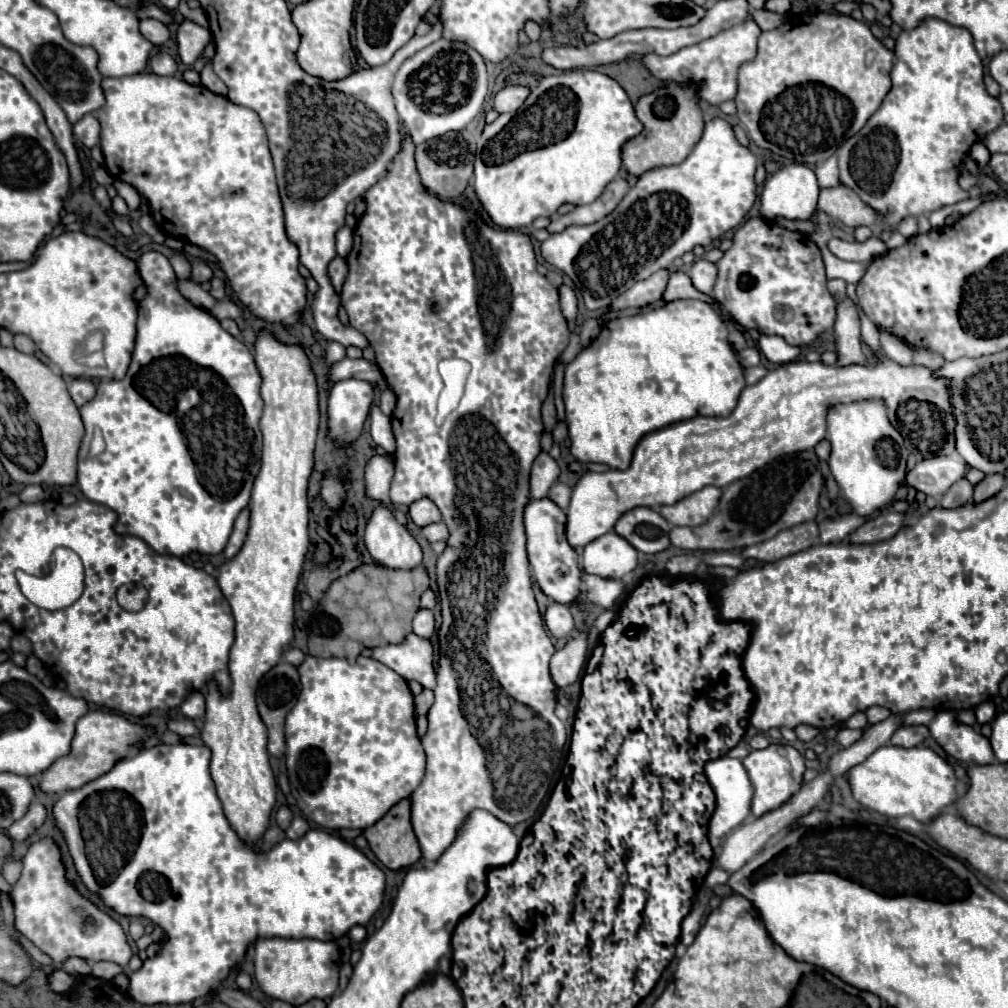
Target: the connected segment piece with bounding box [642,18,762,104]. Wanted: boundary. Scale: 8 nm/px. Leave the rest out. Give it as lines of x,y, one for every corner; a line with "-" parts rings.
750,18
738,26
732,26
730,30
724,30
722,34
716,34
714,38
702,40
700,44
686,46
678,50
672,56
656,56
648,54
642,58
642,64
660,80
676,80
676,82
698,82
700,84
700,98
708,104
722,104
726,100
732,100
736,96
736,74
742,62
750,62
756,54
756,42
760,36
758,24

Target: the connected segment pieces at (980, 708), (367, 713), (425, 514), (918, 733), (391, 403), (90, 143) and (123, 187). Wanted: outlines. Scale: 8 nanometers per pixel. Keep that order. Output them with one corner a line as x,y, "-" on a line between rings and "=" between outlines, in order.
991,699
982,702
975,708
976,720
980,725
990,723
996,717
996,714
996,706
=
306,656
304,662
298,666
300,674
300,696
296,706
290,710
286,718
286,768
288,768
288,780
292,788
292,796
298,800
298,806
302,814
316,822
322,828
328,830
340,830
340,828
368,828
376,824
394,804
398,804
402,798
408,798
418,784
424,778
424,768
426,768
426,756
420,744
420,738
416,734
416,716
414,716
414,696
408,688
408,682
398,676
392,668
384,666
382,662
370,658
370,656
358,656
356,662
348,662
346,658
316,658
316,656
=
420,498
420,500
410,504
410,518
414,520
416,526
424,528
428,524
440,522
442,514
440,514
440,510
436,508
436,504
430,498
=
902,726
892,734
890,744
892,746
902,746
902,748
912,748
924,742
924,738
928,736
928,728
926,726
=
386,386
384,392
382,392
382,396
380,396
380,410
390,416
392,410
394,410
394,406
396,406
396,394
394,394
394,390
390,386
=
86,114
82,120
78,120
74,124
72,130
74,130
76,140
80,140
86,148
94,148
98,144
100,126
98,126
98,120
94,118
94,114
=
116,180
114,182
114,186
116,186
116,190
118,190
118,194
126,200
126,204
128,206
132,206
134,202
140,202
140,196
138,196
138,192
130,186
130,184
126,184
126,182
122,182
122,180

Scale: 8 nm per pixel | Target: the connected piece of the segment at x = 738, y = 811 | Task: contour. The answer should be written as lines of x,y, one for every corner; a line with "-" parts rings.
722,756
718,760
710,760
704,766
704,774
716,794
716,810
710,818
708,825
708,836
710,838
722,838
726,836
730,830
734,830
736,826
740,826
744,822
744,818
750,814
750,806
752,806
752,796
754,796
754,786
748,778
748,772
742,764
742,760
730,758
730,756

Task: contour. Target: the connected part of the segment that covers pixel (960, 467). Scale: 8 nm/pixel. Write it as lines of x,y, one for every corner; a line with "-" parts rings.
958,454
946,458
928,458
918,462
916,468
908,472
906,484
928,496
942,496
954,482
958,482
958,478
966,474
966,468
966,462

